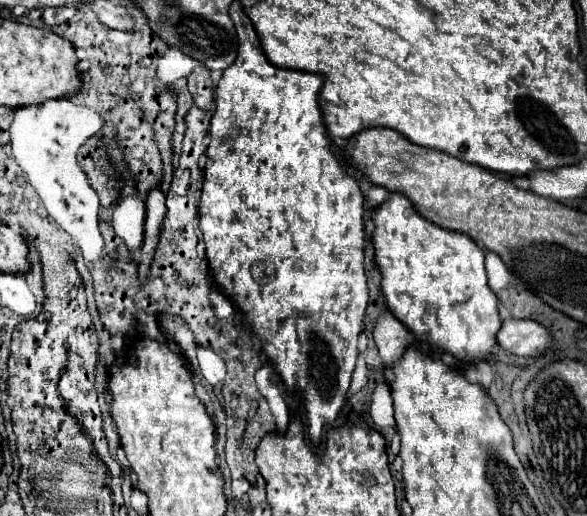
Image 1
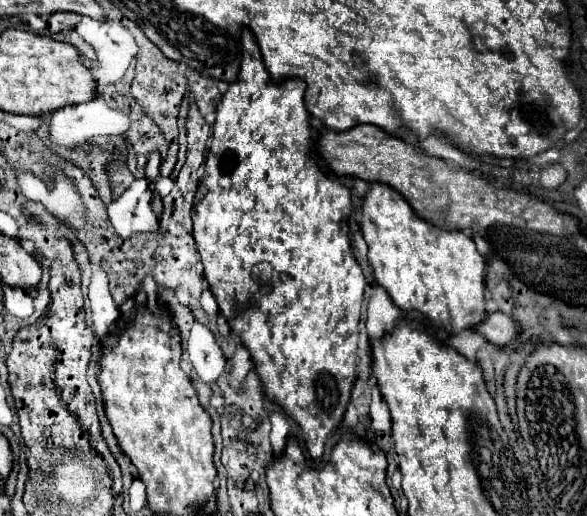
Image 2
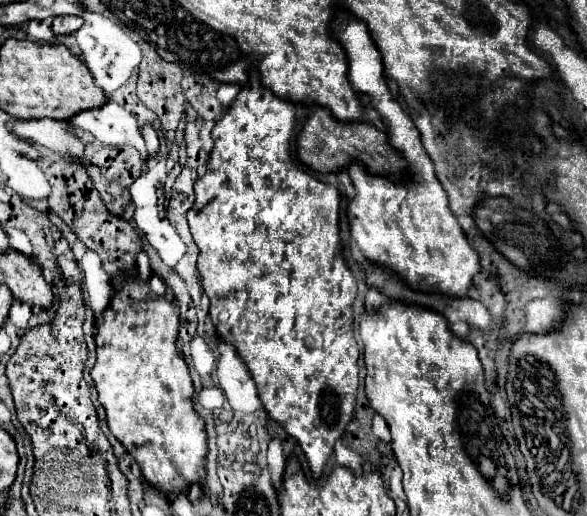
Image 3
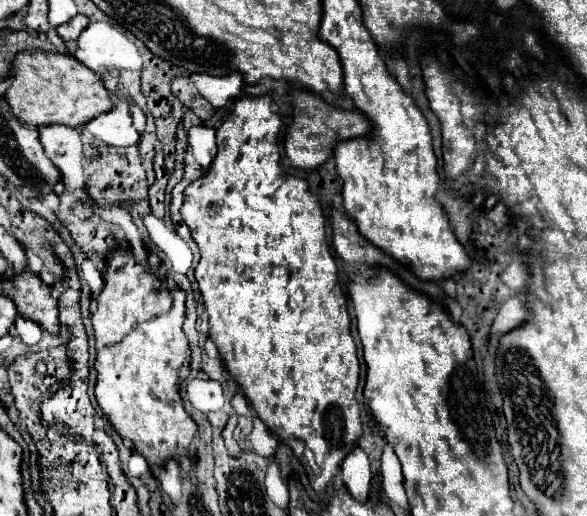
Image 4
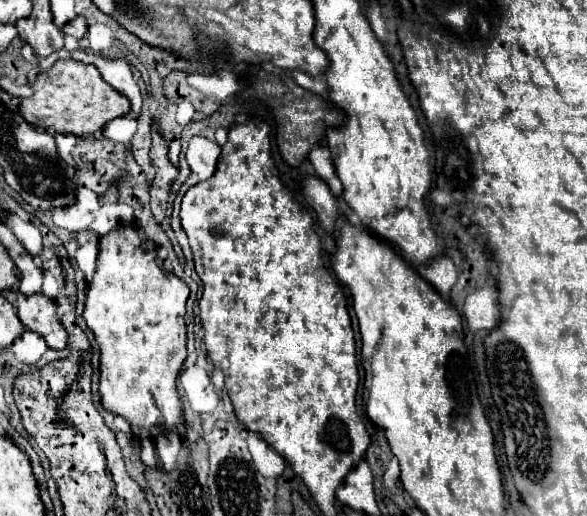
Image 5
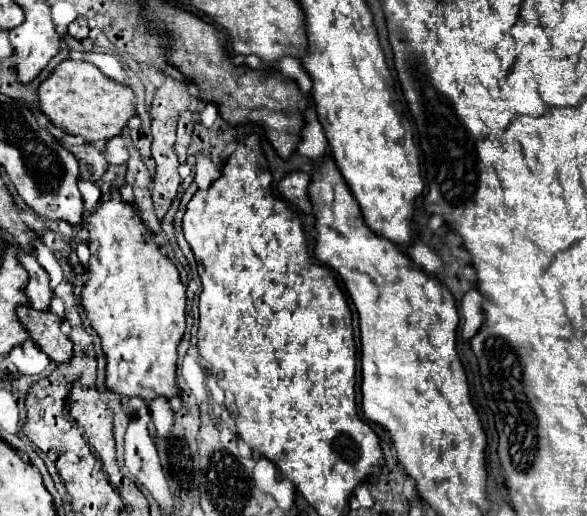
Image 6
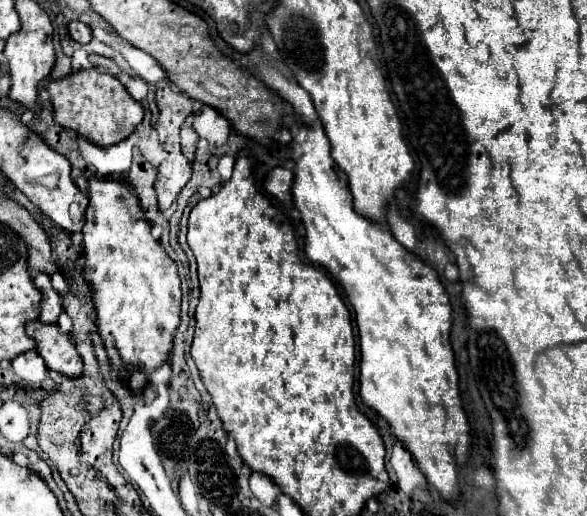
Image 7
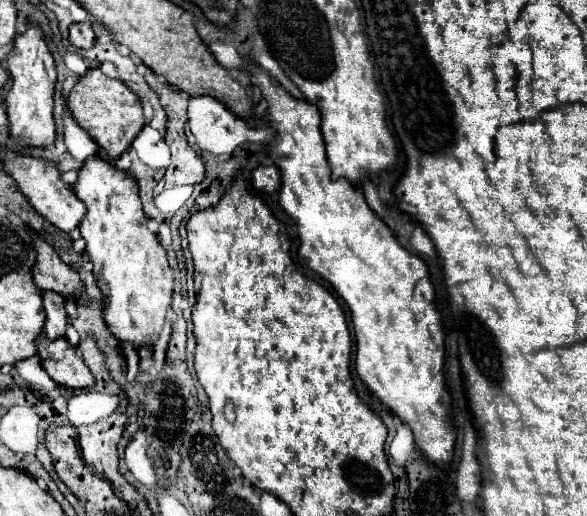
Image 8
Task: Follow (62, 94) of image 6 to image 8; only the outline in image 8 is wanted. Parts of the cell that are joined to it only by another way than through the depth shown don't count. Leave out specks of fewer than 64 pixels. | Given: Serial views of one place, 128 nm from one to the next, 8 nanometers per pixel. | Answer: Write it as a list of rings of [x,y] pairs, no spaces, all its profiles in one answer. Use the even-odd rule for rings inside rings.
[[[98,68],[80,76],[66,98],[66,106],[70,108],[74,120],[98,142],[98,146],[106,150],[108,158],[118,158],[144,128],[144,114],[138,96],[122,80],[104,76]]]

